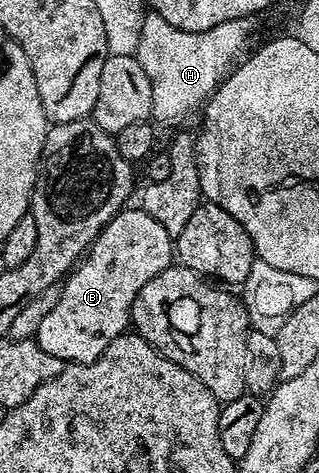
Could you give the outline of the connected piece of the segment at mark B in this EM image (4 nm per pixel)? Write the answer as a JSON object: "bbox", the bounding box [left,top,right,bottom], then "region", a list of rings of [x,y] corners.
{"bbox":[37,208,173,364],"region":[[[124,208],[112,218],[111,223],[105,227],[95,238],[91,244],[91,249],[83,255],[81,261],[67,274],[65,281],[62,283],[59,291],[59,299],[54,305],[53,310],[41,321],[41,326],[37,335],[39,347],[45,352],[49,352],[49,356],[57,356],[65,364],[74,364],[76,362],[92,362],[101,356],[101,352],[105,352],[105,348],[109,348],[109,344],[113,344],[113,340],[117,340],[117,336],[125,333],[131,326],[131,309],[133,308],[133,300],[137,300],[137,292],[141,292],[141,288],[145,288],[145,284],[149,284],[149,280],[153,280],[153,276],[157,276],[157,272],[161,272],[165,267],[172,265],[173,262],[173,240],[165,232],[165,228],[161,228],[161,224],[157,224],[157,220],[153,220],[153,216],[149,216],[142,208]]]}

